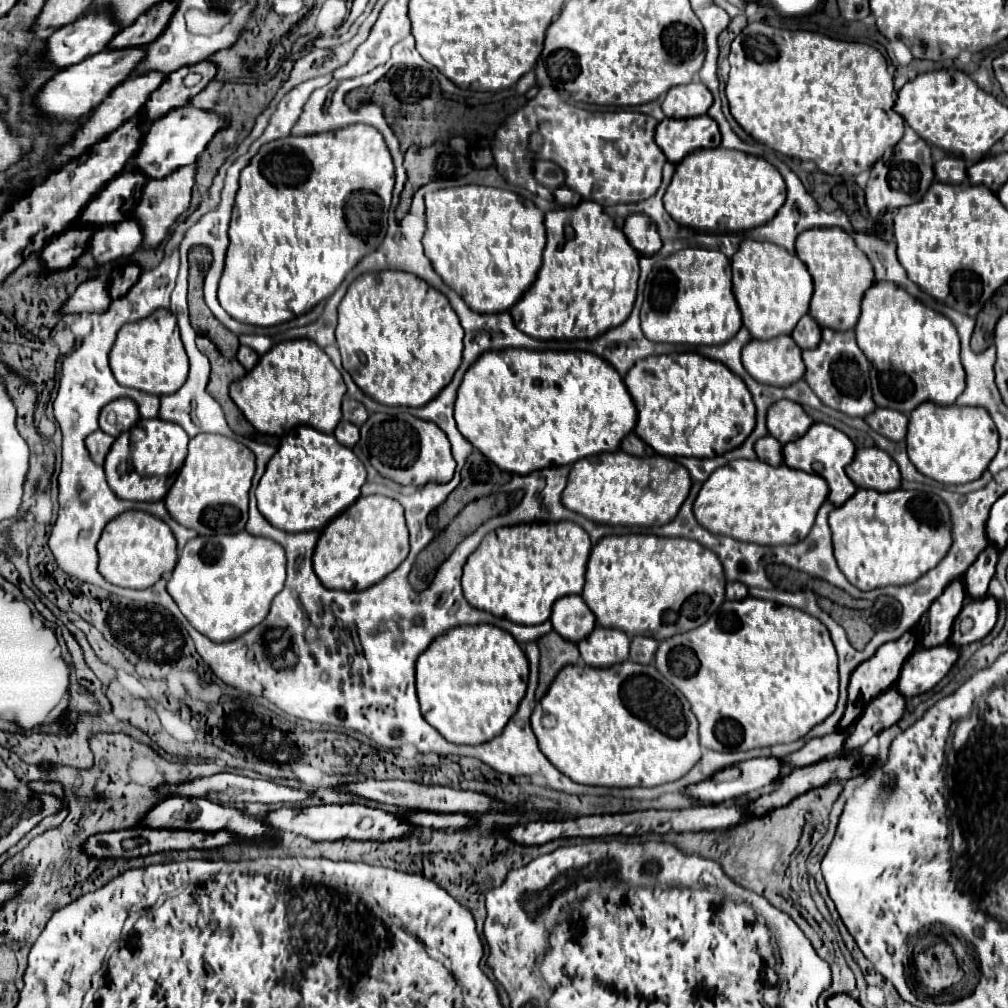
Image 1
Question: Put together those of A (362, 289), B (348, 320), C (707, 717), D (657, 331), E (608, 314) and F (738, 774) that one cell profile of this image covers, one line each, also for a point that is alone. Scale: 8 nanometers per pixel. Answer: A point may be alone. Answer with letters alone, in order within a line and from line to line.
A B
C
D
E
F

